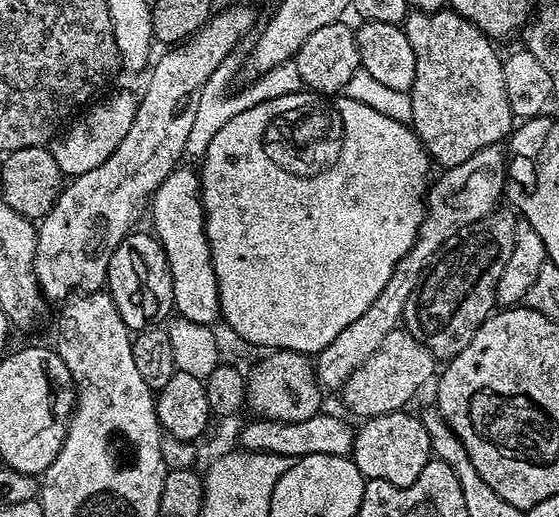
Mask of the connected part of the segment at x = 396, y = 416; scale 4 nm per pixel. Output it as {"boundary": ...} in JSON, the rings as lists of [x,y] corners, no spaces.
{"boundary":[[[407,410],[392,411],[389,415],[379,415],[365,419],[359,424],[352,441],[350,458],[358,465],[365,480],[381,479],[392,487],[409,487],[418,481],[418,473],[426,469],[433,454],[428,431],[419,418],[408,415]]]}

